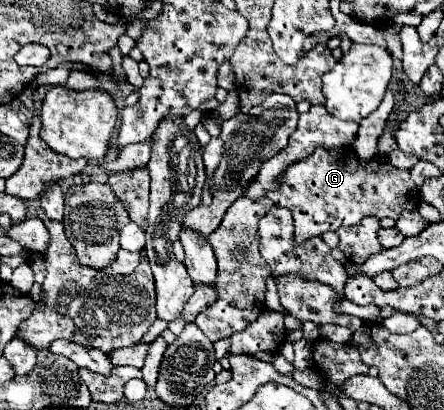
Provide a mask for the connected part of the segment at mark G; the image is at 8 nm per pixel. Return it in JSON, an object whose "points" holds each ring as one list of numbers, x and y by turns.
{"points":[[319,147,313,155,289,165,281,175,279,175,279,187,275,191,265,193,275,205,281,205,291,211,293,221,295,221,295,241,307,241,311,237,323,235,325,231,337,231,339,227,353,226,357,224,365,215,373,217,391,217,397,219,401,211,405,209,417,209,421,203,421,193,417,185,413,183,411,175,407,169,397,169,385,155,375,155,371,161,361,163,353,147,341,147,341,149,323,149]]}

